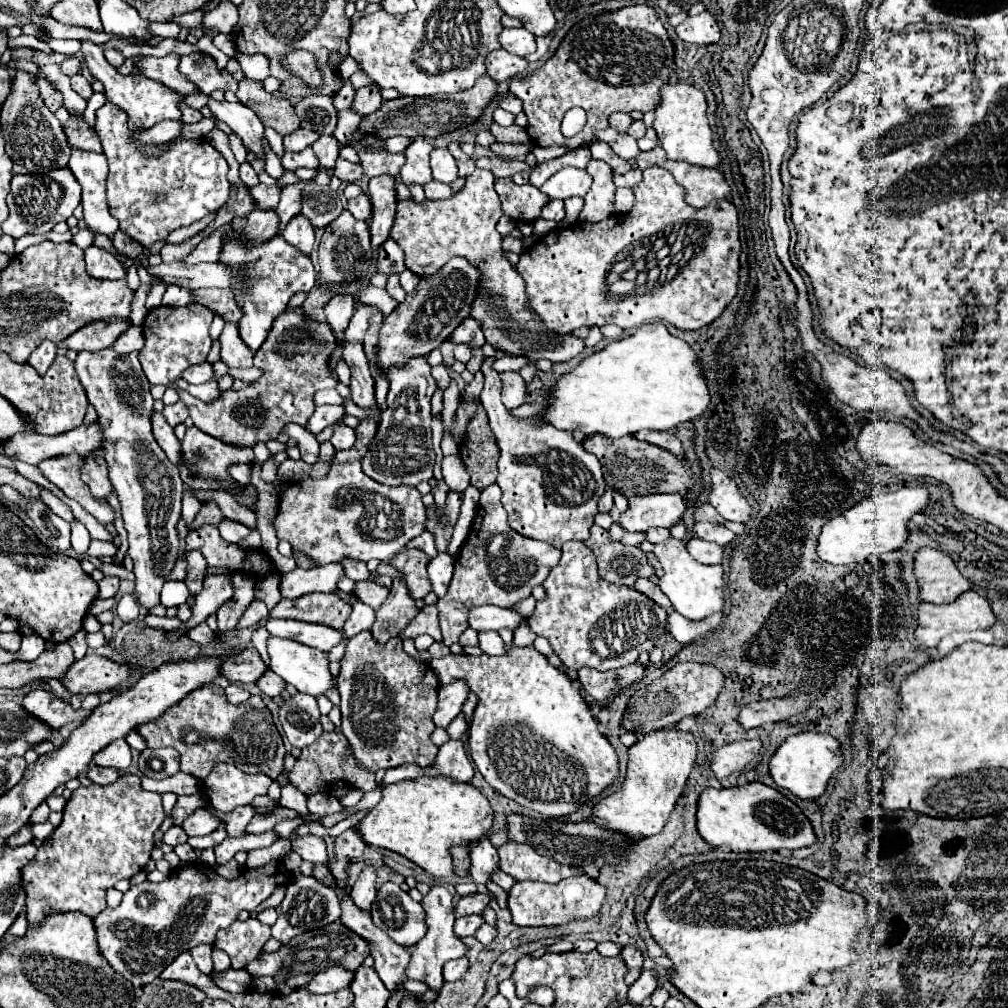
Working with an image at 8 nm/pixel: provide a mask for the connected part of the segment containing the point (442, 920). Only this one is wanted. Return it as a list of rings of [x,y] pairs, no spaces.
[[[435,885],[431,887],[431,891],[423,897],[421,901],[423,909],[425,909],[425,923],[427,923],[427,935],[419,941],[419,945],[413,945],[411,947],[411,961],[409,961],[409,967],[405,971],[407,979],[415,979],[415,981],[423,981],[427,983],[429,989],[433,991],[441,991],[443,987],[443,963],[449,961],[449,959],[457,959],[461,955],[465,955],[465,945],[461,939],[457,939],[453,935],[453,923],[455,923],[455,913],[453,913],[453,895],[441,887],[441,885]]]

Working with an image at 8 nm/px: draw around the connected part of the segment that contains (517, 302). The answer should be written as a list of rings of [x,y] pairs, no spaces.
[[[475,169],[467,177],[463,189],[447,199],[425,199],[423,203],[417,203],[409,197],[399,201],[389,237],[405,251],[405,267],[419,277],[439,271],[453,257],[465,257],[479,269],[477,301],[473,301],[469,317],[481,321],[483,335],[495,349],[505,355],[549,359],[553,363],[573,359],[583,351],[583,339],[575,335],[557,335],[555,331],[541,327],[541,323],[537,323],[537,315],[525,307],[525,283],[517,269],[507,261],[501,247],[503,237],[495,229],[501,217],[501,203],[493,183],[495,177],[491,171]]]

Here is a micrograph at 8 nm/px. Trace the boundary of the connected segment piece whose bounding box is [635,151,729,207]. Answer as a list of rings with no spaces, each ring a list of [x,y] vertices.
[[[639,153],[635,159],[637,167],[643,171],[651,165],[665,167],[673,179],[685,189],[685,201],[691,207],[705,207],[715,199],[725,199],[729,195],[729,185],[717,169],[705,169],[681,161],[669,161],[651,153]]]

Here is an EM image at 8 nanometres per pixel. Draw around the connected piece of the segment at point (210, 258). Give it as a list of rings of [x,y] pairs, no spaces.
[[[217,229],[213,231],[213,235],[207,235],[207,239],[203,239],[195,249],[193,253],[183,259],[183,263],[189,263],[189,265],[195,265],[195,263],[215,263],[219,261],[219,251],[221,251],[221,235],[223,235],[223,229]]]

